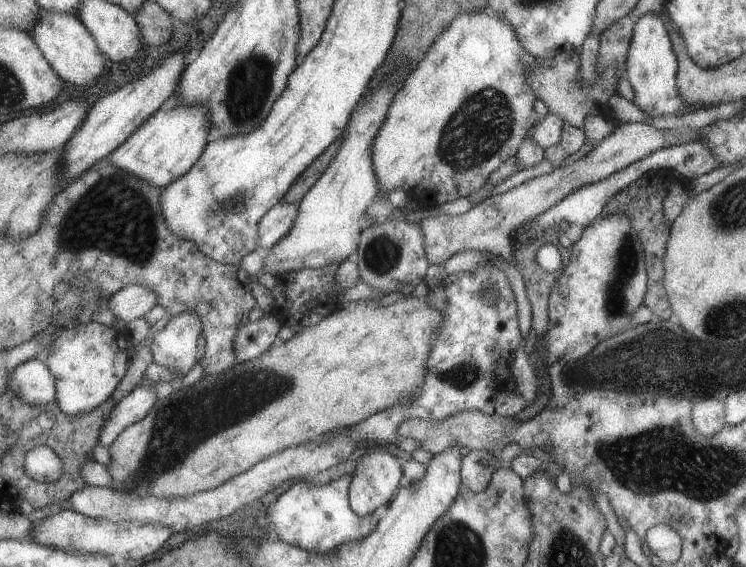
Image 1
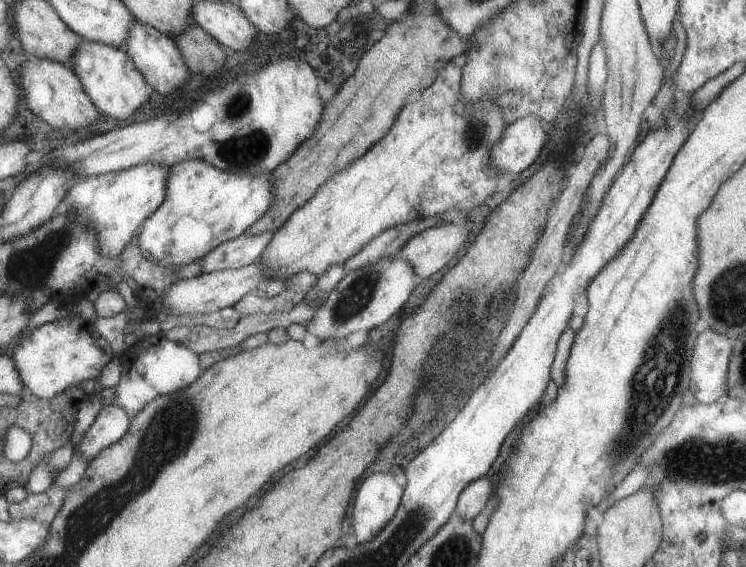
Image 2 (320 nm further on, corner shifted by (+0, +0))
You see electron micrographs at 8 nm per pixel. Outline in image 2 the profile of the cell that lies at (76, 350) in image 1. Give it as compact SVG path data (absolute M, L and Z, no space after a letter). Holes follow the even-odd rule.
M73 315L31 330L9 354L23 385L36 398L51 400L55 394L84 380L97 380L100 371L115 357L111 346L92 323Z

